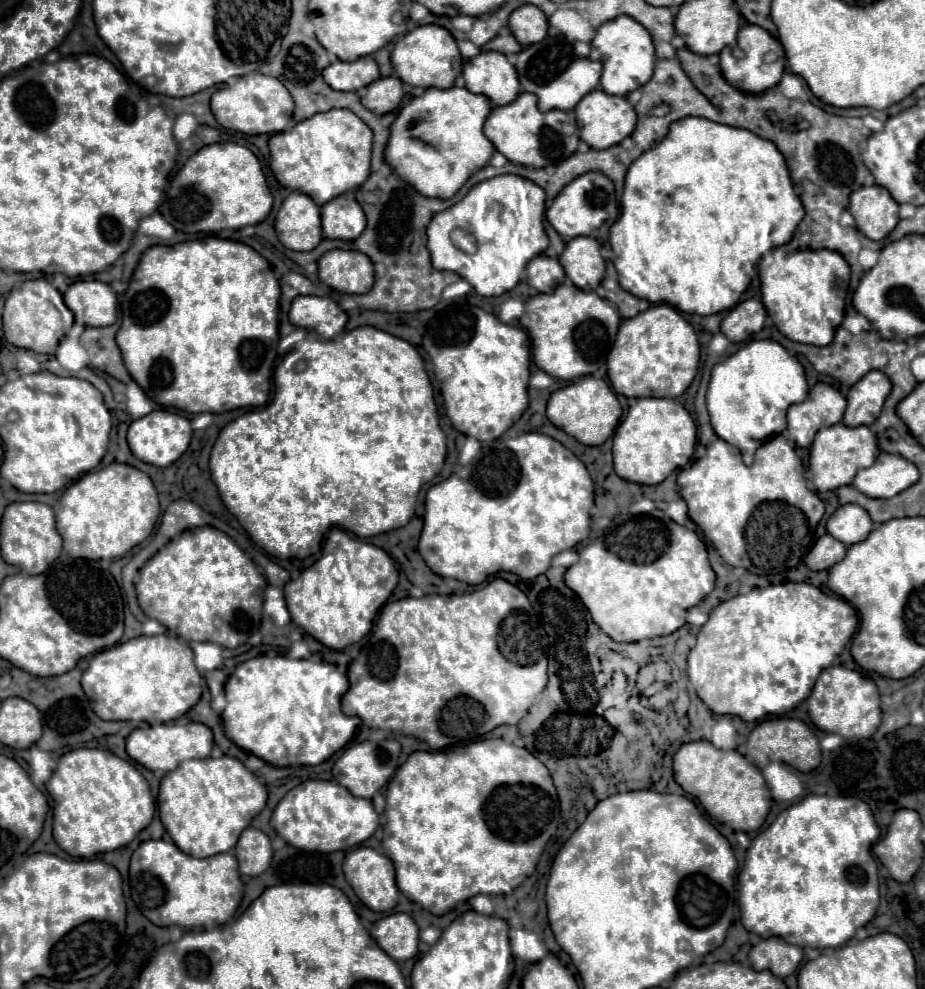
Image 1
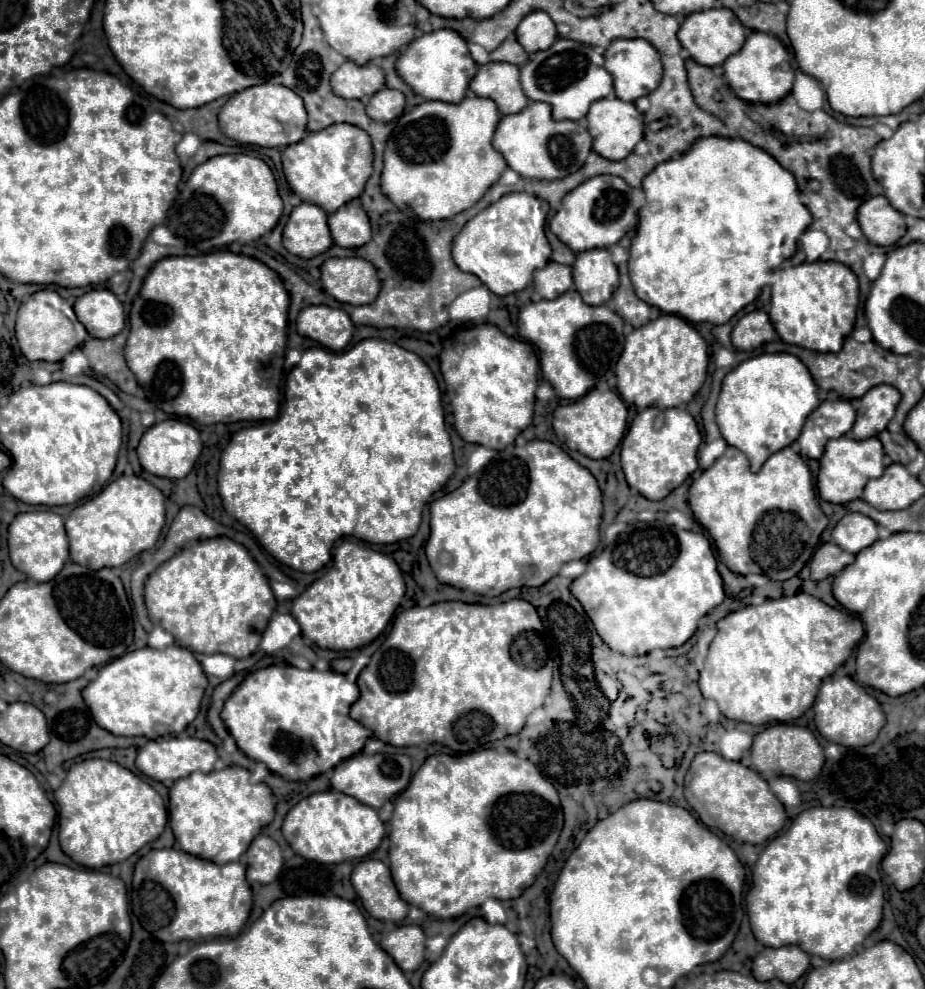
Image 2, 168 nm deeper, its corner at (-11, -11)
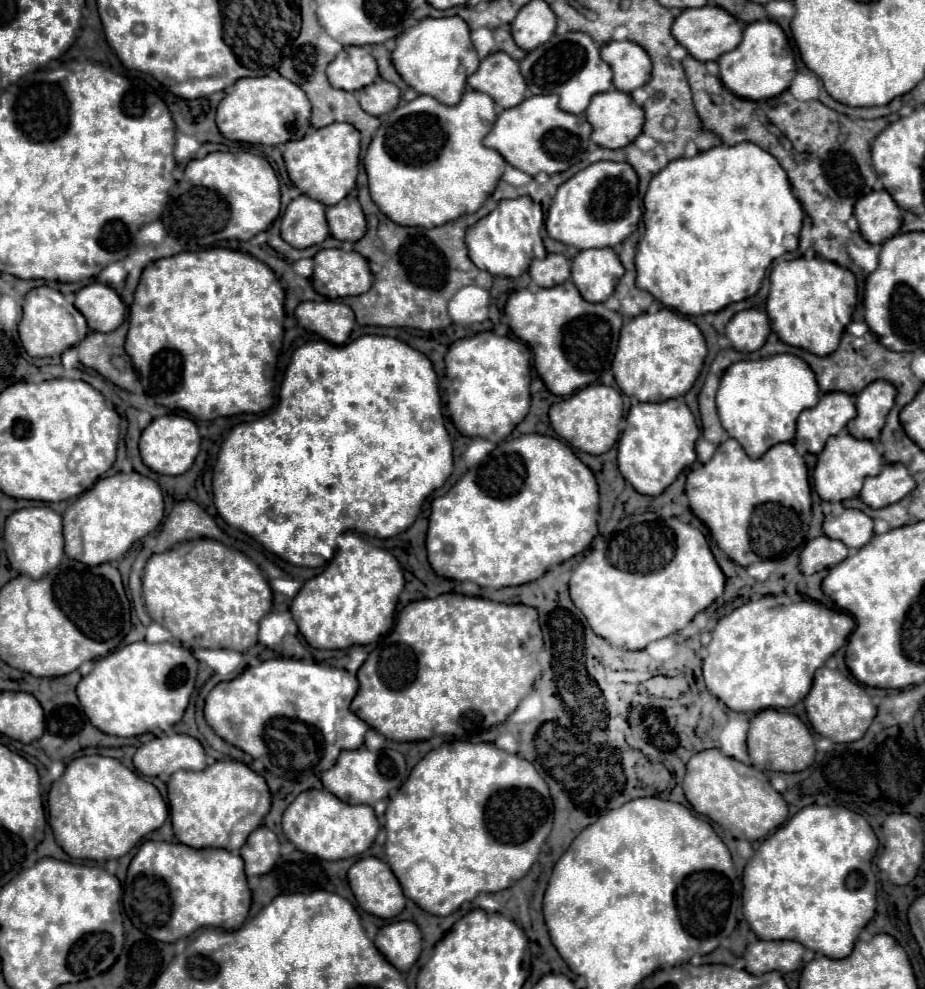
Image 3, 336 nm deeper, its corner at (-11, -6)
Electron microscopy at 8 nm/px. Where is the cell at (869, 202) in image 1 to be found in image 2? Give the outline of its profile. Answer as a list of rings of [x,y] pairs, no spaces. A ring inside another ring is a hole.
[[[873,196],[859,206],[857,222],[871,244],[893,246],[905,234],[905,216],[891,208],[885,196]]]

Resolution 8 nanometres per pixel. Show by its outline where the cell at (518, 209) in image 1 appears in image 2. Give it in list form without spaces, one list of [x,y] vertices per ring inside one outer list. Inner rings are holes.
[[[525,192],[505,194],[499,202],[469,220],[453,240],[453,260],[463,272],[479,276],[479,280],[497,296],[523,290],[537,268],[549,262],[551,246],[545,236],[545,218],[549,204]],[[469,248],[473,248],[469,254]],[[467,254],[467,256],[465,256]]]

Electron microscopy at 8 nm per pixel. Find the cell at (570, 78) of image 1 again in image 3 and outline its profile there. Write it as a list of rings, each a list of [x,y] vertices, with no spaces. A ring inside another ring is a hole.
[[[569,31],[565,35],[553,35],[545,45],[529,51],[527,57],[519,61],[519,67],[521,67],[521,75],[525,77],[525,83],[527,83],[529,91],[533,95],[553,95],[553,93],[557,93],[559,95],[559,107],[563,111],[575,113],[575,115],[583,113],[587,109],[587,105],[589,105],[589,101],[595,93],[603,93],[603,91],[609,91],[613,87],[611,67],[605,61],[601,61],[599,47],[587,33]]]

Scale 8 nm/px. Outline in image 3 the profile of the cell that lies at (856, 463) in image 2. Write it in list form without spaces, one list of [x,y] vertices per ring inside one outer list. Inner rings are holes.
[[[841,431],[839,435],[833,435],[827,439],[825,449],[817,457],[817,465],[813,471],[813,485],[817,495],[823,501],[843,501],[849,497],[857,497],[865,477],[877,475],[883,467],[883,459],[875,449],[873,441],[867,439],[855,439],[847,431]]]

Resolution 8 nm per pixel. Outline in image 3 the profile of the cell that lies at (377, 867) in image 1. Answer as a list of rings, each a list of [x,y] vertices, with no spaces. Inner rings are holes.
[[[377,857],[359,859],[347,873],[349,887],[363,911],[381,919],[397,917],[405,907],[405,895],[387,863]]]

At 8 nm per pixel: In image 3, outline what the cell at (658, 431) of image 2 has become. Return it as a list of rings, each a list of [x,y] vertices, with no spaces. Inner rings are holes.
[[[669,399],[663,403],[637,403],[629,409],[625,429],[619,439],[619,471],[637,493],[657,497],[661,495],[679,473],[697,461],[695,441],[699,427],[693,413],[683,399]]]

